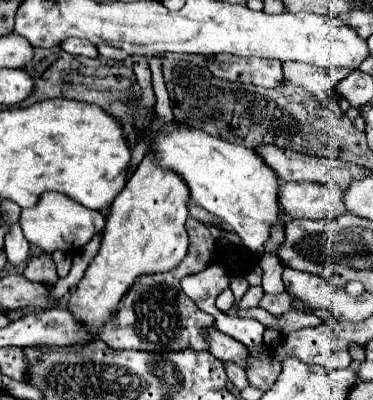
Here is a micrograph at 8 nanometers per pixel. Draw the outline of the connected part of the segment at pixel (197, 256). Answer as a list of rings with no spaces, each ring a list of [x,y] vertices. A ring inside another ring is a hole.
[[[192,216],[186,220],[186,230],[190,238],[186,258],[168,272],[138,276],[132,288],[124,294],[124,300],[120,300],[116,318],[112,320],[112,328],[108,328],[108,324],[100,328],[100,338],[106,344],[110,344],[114,350],[126,350],[126,348],[148,350],[148,352],[170,352],[170,350],[180,350],[180,348],[208,350],[200,328],[214,324],[214,318],[202,312],[182,292],[180,280],[188,274],[196,274],[204,270],[210,264],[210,250],[212,250],[212,244],[216,244],[216,238],[200,220]]]

